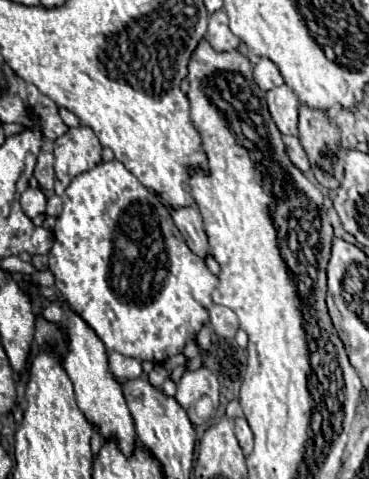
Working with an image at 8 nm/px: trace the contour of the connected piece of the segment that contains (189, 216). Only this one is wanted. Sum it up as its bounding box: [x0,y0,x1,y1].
[169,206,209,258]

